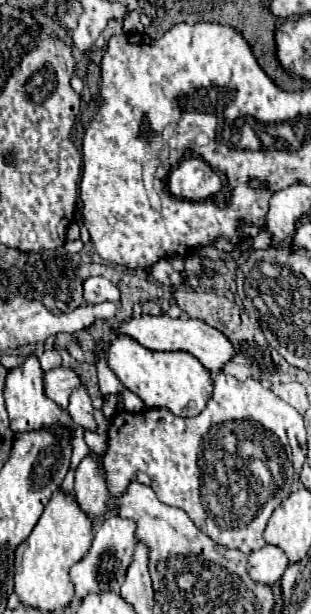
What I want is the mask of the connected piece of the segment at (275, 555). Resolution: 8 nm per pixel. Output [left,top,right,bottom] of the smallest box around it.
[248,545,288,585]

